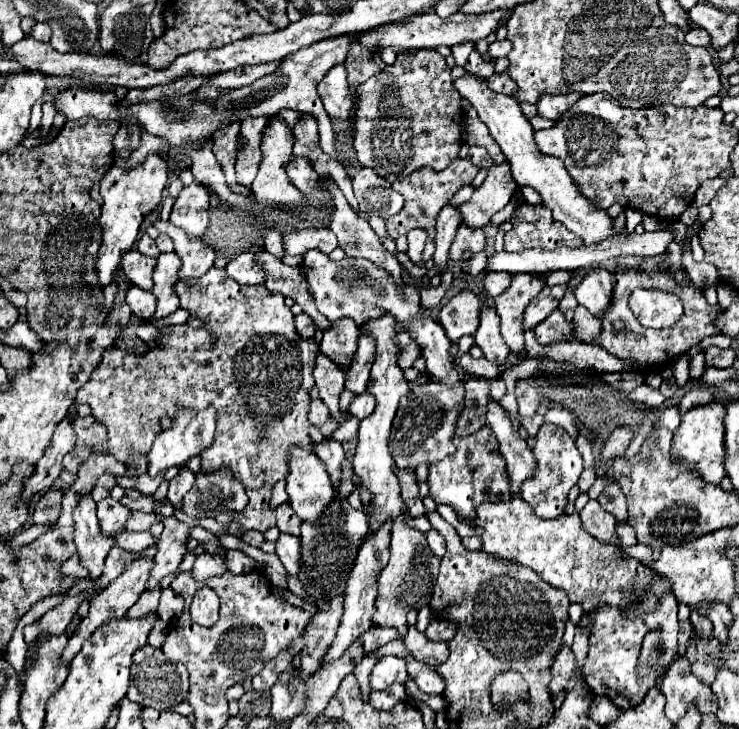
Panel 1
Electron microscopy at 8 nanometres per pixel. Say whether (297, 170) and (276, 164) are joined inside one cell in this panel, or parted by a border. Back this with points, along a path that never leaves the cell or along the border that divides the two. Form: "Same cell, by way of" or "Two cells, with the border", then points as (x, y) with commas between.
Two cells, with the border (293, 155), (287, 167), (288, 176), (292, 184), (305, 197)

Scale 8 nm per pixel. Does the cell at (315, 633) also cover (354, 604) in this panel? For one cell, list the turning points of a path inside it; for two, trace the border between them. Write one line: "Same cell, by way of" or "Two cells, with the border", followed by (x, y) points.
Two cells, with the border (323, 662), (325, 651), (328, 651), (328, 648), (332, 645), (332, 642), (336, 637), (337, 629), (340, 627), (341, 617), (344, 615), (345, 593)

